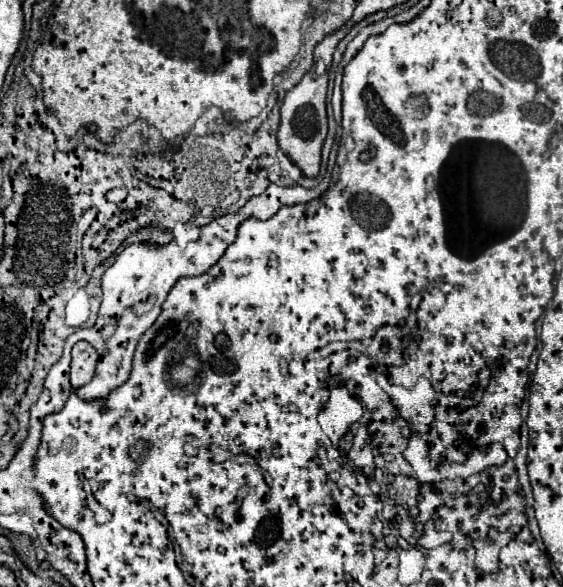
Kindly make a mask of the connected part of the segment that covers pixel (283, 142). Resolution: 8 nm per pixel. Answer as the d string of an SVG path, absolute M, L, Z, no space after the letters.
M308 72L300 84L296 84L292 90L288 90L282 106L280 106L280 128L278 128L278 146L300 166L300 170L314 178L320 172L320 150L322 142L326 138L326 84L328 80L324 76L312 76L314 72Z

